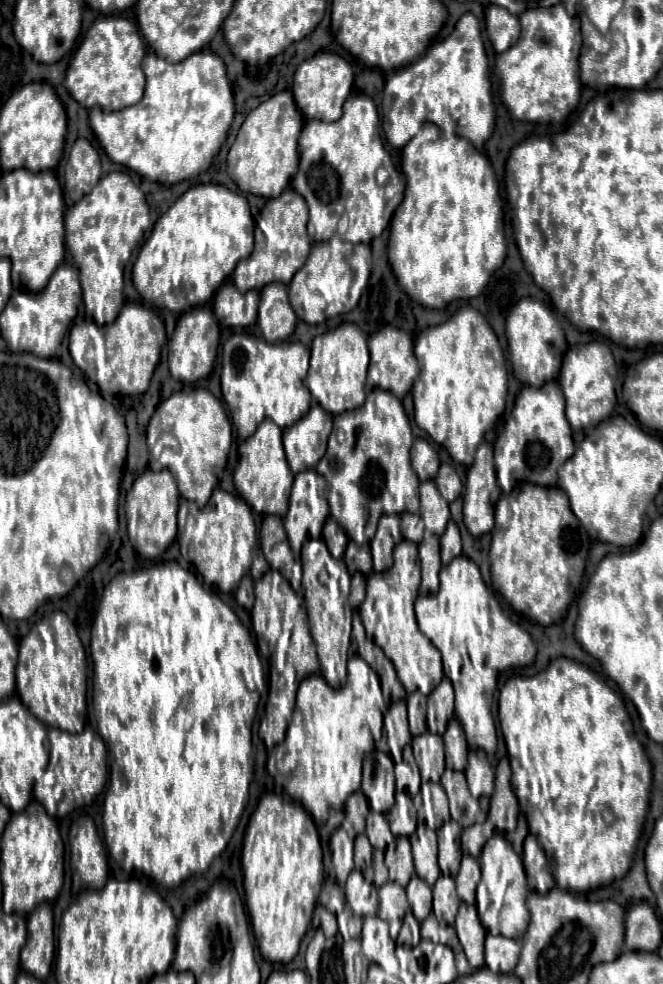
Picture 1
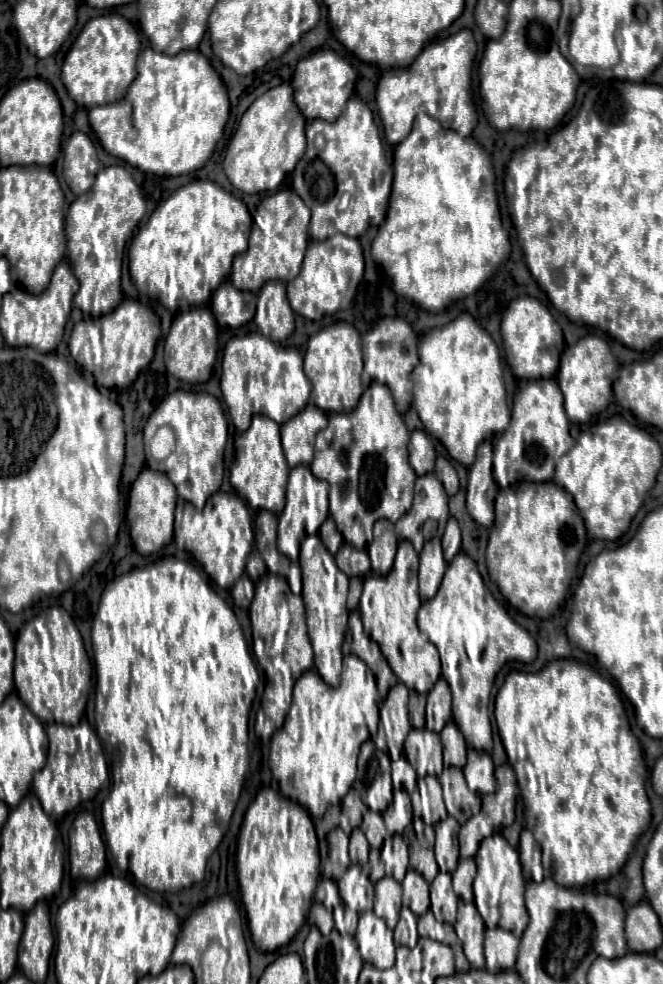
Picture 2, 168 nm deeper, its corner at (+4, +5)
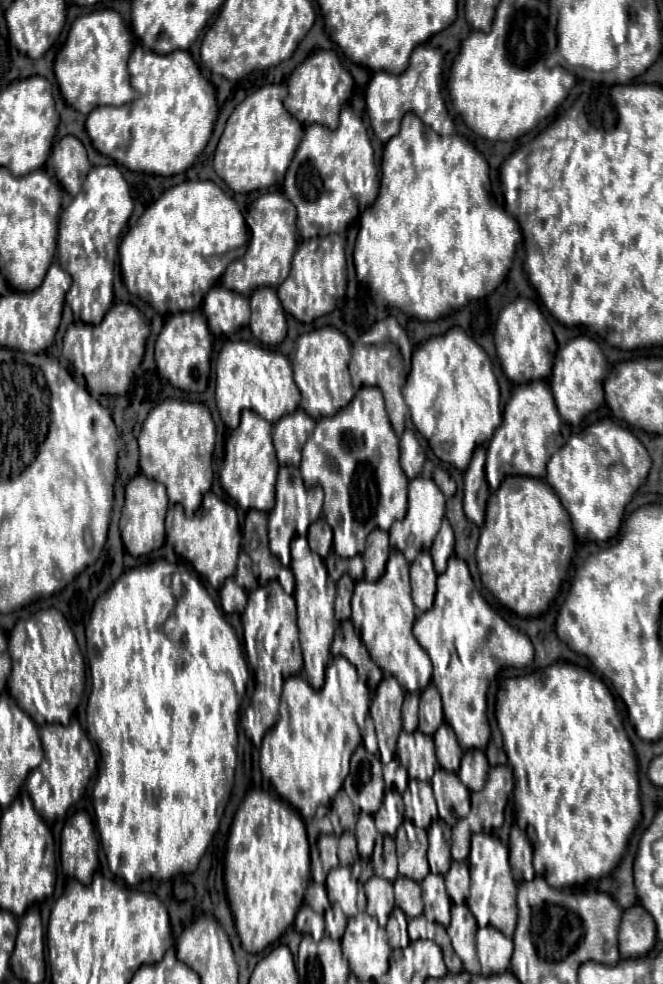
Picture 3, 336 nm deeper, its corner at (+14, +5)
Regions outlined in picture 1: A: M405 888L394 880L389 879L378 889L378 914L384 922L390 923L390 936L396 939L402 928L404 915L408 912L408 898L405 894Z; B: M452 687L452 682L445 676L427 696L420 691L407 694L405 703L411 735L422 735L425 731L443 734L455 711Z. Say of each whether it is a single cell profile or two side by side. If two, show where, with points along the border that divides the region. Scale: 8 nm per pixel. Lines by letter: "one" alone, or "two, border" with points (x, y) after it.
A: one
B: two, border (427, 696), (425, 712), (427, 730)

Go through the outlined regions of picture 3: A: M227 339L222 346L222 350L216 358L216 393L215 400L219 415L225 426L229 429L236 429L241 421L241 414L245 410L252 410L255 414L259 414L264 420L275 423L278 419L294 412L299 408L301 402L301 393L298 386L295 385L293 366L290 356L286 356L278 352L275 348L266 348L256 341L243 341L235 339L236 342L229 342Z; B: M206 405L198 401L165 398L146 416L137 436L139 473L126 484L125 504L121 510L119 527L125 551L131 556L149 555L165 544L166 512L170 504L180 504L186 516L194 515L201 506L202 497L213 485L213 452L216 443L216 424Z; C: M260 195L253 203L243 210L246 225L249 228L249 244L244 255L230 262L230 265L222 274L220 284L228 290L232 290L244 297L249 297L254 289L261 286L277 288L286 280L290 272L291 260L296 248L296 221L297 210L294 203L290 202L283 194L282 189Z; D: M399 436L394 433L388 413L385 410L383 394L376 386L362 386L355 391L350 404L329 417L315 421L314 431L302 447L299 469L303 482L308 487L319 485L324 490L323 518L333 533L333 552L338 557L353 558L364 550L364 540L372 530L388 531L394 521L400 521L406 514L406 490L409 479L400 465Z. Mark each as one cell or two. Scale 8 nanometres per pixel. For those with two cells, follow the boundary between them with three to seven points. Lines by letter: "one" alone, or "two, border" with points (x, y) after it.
A: one
B: two, border (139, 473), (144, 473), (148, 477), (159, 481), (165, 488), (170, 503)
C: one
D: one

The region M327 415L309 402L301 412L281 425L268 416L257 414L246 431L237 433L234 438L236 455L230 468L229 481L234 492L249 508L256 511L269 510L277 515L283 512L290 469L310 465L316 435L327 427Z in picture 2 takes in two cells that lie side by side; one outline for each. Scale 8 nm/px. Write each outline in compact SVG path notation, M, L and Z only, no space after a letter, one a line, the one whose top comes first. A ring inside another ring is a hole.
M309 402L301 412L281 424L281 444L289 469L310 465L316 435L327 427L327 415Z
M257 414L250 427L242 433L238 432L234 439L236 455L229 476L234 492L249 508L256 511L269 510L279 515L285 507L290 472L281 444L281 425L268 416Z

